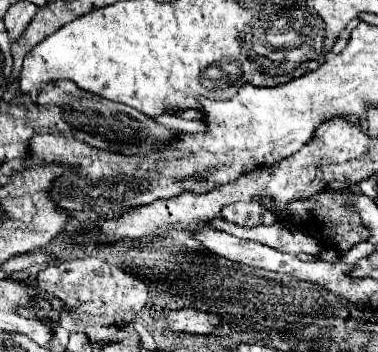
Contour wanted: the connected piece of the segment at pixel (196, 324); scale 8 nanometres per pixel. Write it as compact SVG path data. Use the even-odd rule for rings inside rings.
M189 307L183 311L171 311L167 321L173 331L187 331L187 333L203 335L203 333L211 333L211 325L215 325L219 317L213 313L205 313L205 311Z

